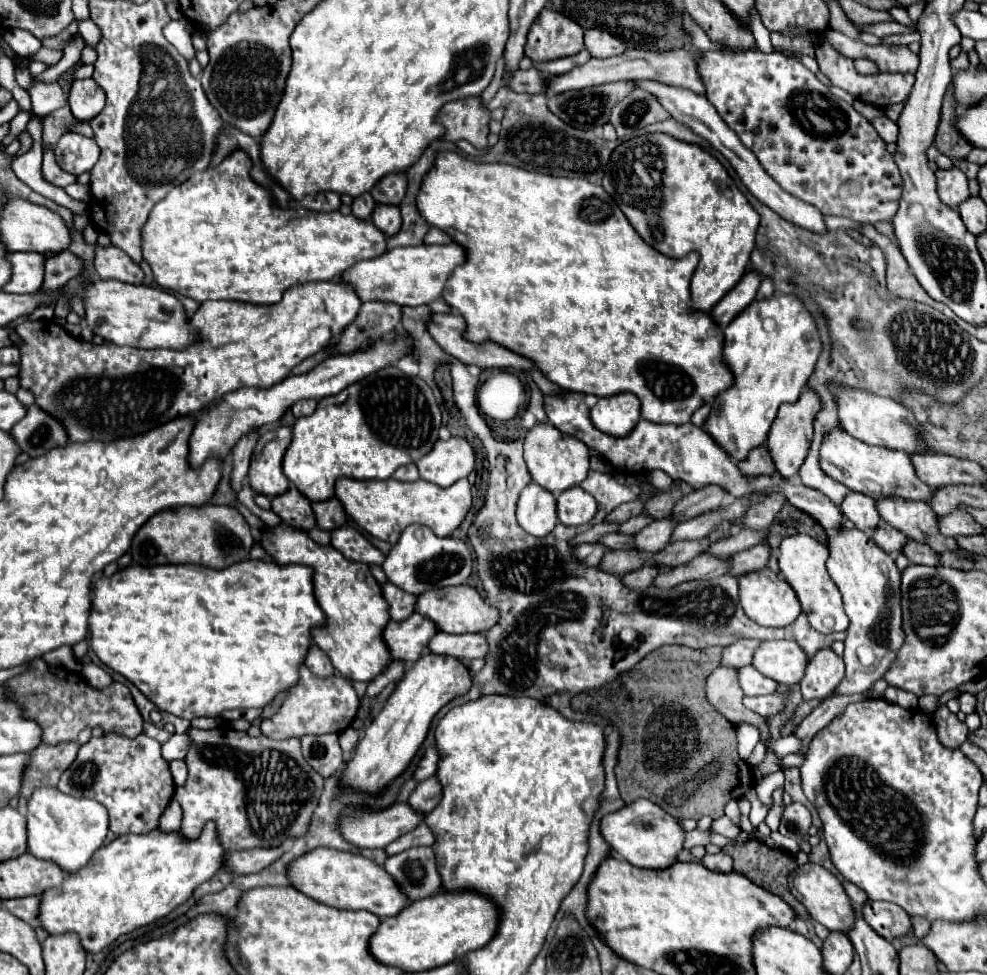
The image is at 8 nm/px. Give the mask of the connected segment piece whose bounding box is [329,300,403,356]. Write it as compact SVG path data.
M365 302L355 318L351 328L345 328L339 342L329 348L333 356L337 354L351 354L359 350L367 340L379 340L383 336L391 336L395 328L401 324L401 306L391 302Z

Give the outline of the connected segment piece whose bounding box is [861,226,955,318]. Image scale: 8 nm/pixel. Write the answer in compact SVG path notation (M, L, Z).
M863 226L861 234L867 236L875 246L879 246L883 250L885 260L887 260L887 288L895 296L931 304L933 308L937 308L939 312L943 312L947 318L955 316L945 304L939 304L939 302L935 302L935 300L929 298L929 294L921 288L921 284L917 282L917 278L911 274L911 268L909 268L907 260L903 258L903 254L899 252L899 248L887 236L879 234L873 226Z

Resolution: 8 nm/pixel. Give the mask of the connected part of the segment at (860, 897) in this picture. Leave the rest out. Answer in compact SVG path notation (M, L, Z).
M843 882L843 886L845 886L845 892L847 892L847 896L853 900L853 904L855 906L863 906L865 902L867 902L867 894L861 890L861 888L857 888L855 884L851 884L851 882Z

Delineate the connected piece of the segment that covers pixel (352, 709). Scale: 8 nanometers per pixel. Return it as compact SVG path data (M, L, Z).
M307 668L301 670L299 682L289 688L289 696L285 698L279 712L267 720L261 722L261 730L265 736L283 740L291 736L305 736L305 734L327 734L327 732L343 732L349 728L357 716L359 710L359 696L349 680L343 680L343 676L333 674L327 680L317 680Z

